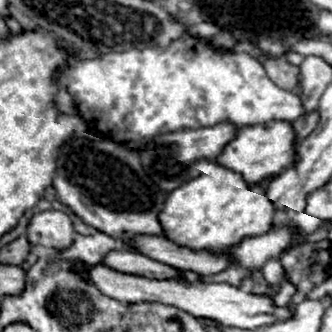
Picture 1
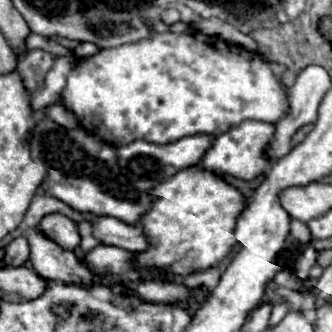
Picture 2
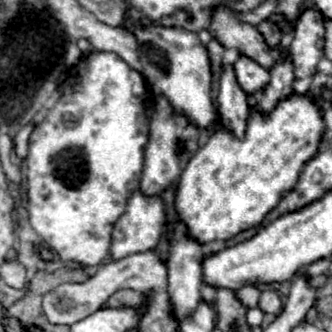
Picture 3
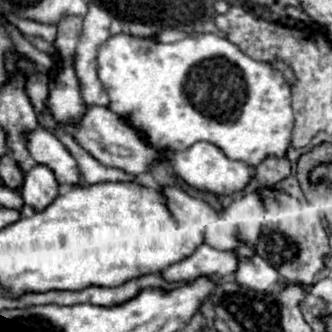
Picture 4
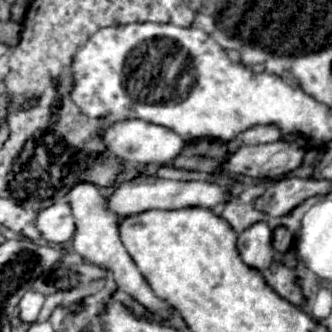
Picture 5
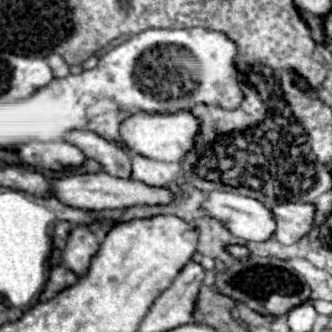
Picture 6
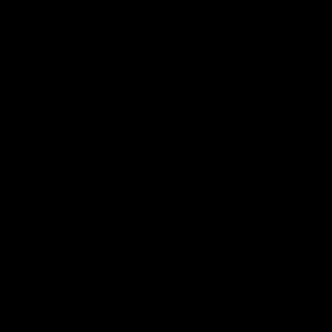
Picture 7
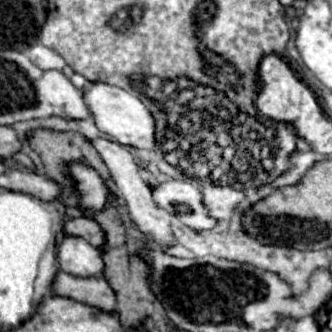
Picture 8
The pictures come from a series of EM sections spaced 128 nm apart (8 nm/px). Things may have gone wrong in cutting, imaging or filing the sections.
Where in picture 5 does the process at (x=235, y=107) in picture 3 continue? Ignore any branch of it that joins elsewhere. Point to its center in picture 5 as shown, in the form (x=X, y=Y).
(x=278, y=200)

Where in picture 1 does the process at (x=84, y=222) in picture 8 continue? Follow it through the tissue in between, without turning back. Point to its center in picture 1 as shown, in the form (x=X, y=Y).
(x=15, y=254)

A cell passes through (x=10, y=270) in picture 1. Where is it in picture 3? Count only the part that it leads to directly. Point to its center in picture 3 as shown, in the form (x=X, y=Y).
(x=308, y=46)

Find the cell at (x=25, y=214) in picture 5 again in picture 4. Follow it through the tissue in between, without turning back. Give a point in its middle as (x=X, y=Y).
(x=330, y=290)

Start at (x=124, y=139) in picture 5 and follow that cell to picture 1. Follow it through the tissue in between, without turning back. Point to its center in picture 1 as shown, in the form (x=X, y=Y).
(x=261, y=151)

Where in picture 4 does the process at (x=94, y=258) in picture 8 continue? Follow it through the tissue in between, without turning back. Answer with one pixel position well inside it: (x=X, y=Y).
(x=39, y=188)

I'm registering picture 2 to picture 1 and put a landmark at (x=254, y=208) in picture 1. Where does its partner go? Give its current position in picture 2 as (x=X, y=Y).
(x=238, y=203)

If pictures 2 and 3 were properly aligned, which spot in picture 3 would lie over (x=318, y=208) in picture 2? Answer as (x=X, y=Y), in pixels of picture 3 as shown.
(x=182, y=330)

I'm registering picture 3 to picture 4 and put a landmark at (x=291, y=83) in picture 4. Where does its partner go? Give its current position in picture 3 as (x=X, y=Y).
(x=20, y=219)

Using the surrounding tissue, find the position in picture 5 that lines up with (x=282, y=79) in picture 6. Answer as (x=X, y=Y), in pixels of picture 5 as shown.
(x=49, y=79)

